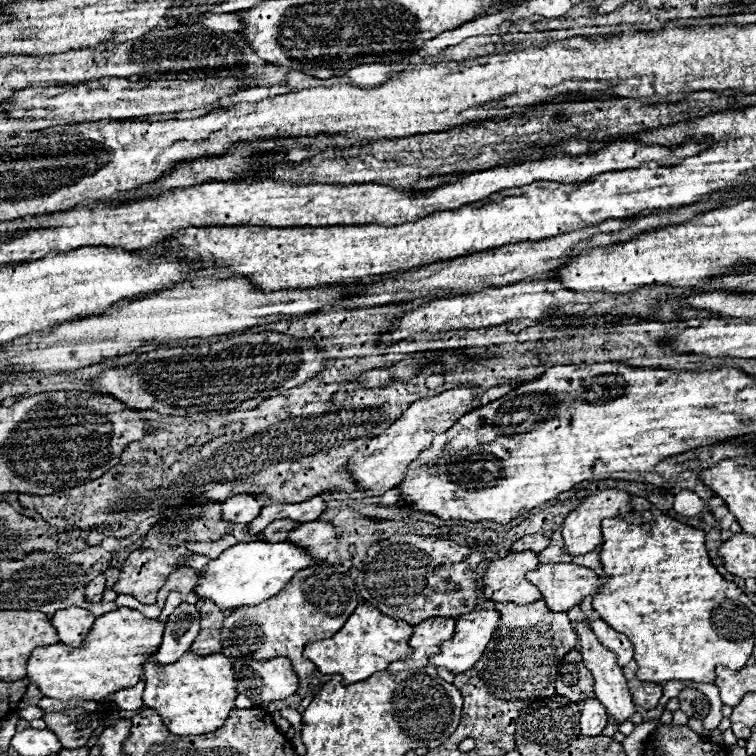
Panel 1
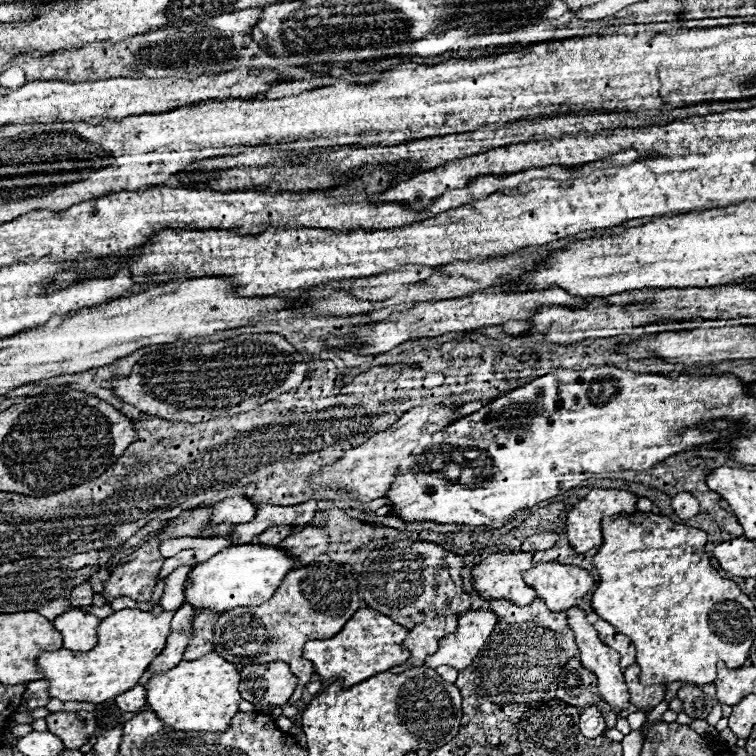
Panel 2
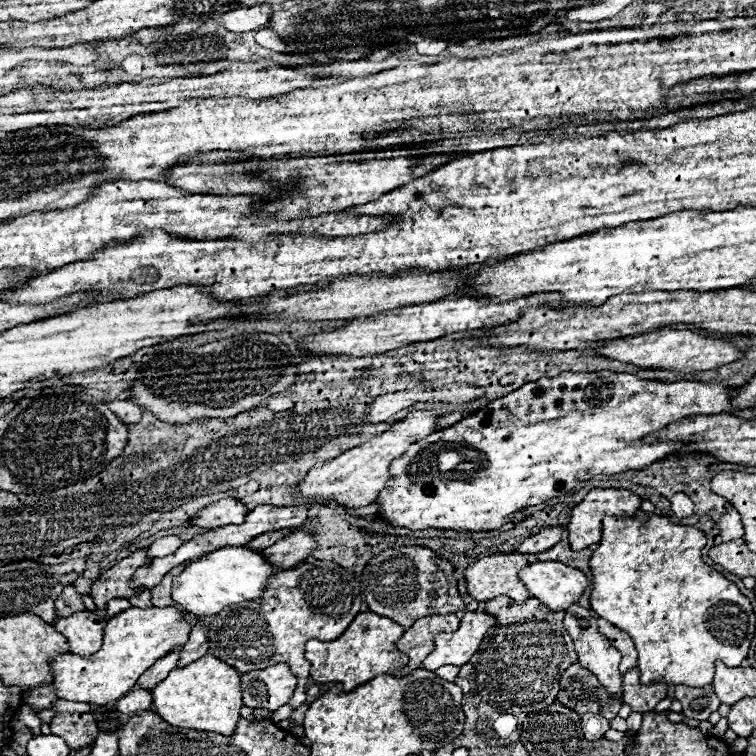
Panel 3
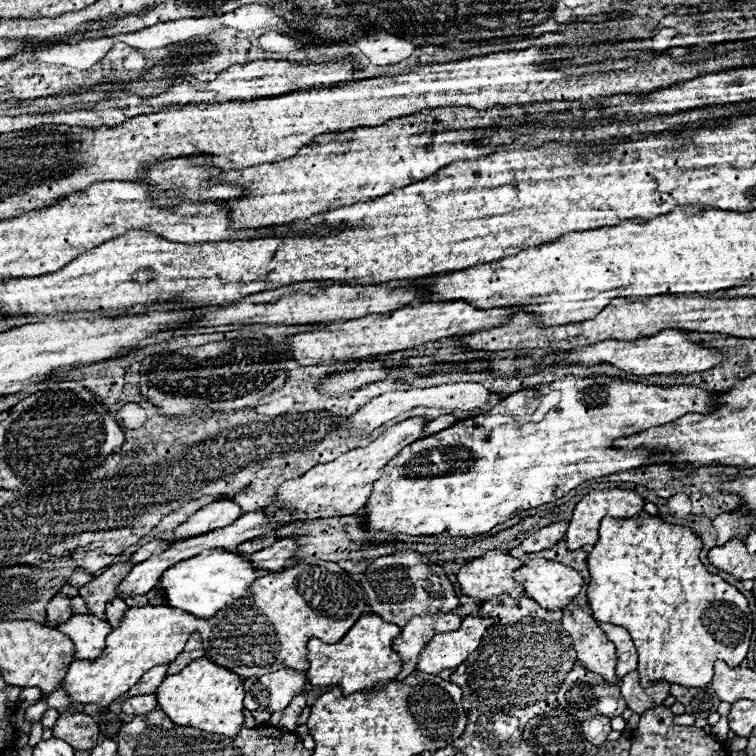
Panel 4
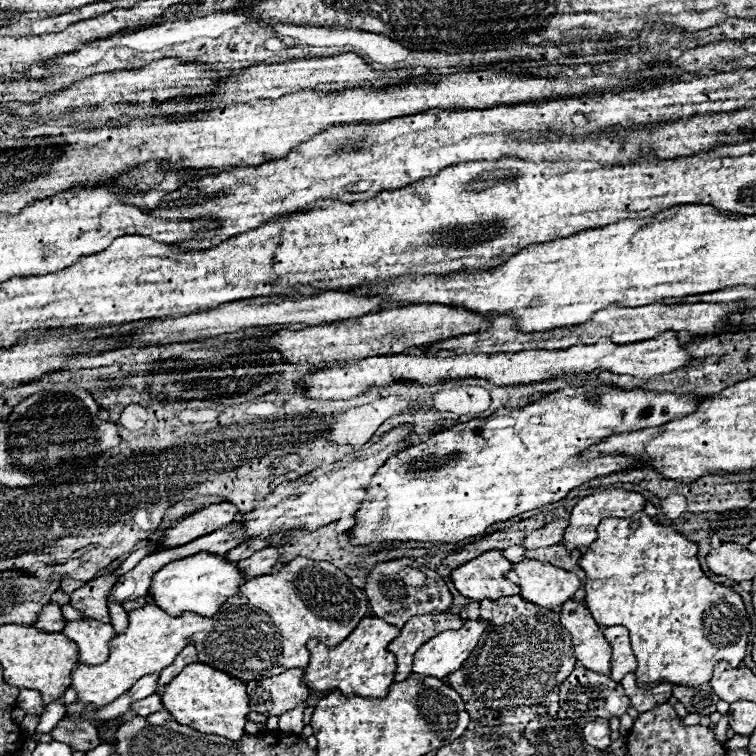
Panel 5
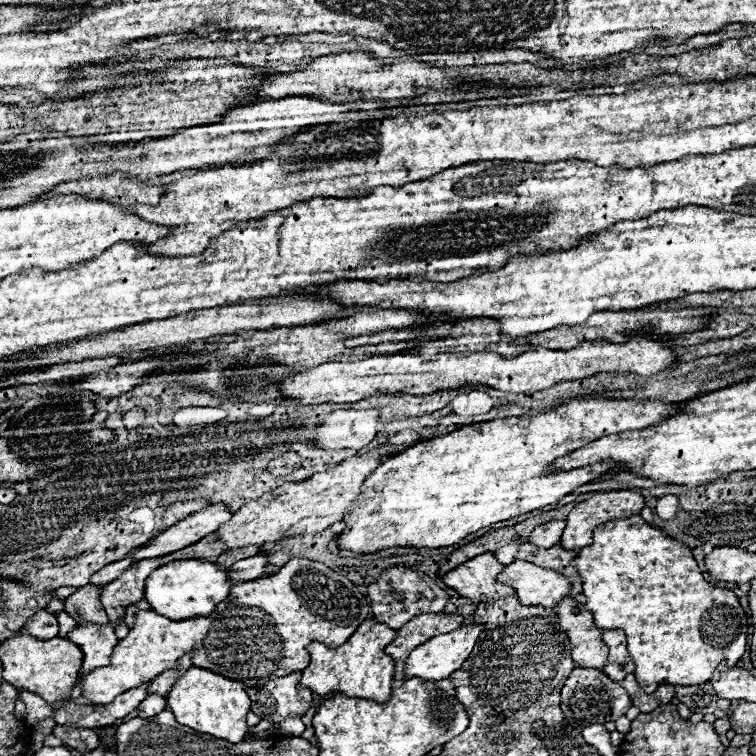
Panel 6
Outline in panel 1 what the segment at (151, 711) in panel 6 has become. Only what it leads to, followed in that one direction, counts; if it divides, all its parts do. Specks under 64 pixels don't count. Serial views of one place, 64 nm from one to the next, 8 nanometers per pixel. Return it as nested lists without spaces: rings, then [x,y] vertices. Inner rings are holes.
[[[138,682],[132,688],[124,688],[112,694],[112,700],[122,708],[122,710],[138,710],[144,706],[142,702],[142,690],[144,690],[144,682]]]

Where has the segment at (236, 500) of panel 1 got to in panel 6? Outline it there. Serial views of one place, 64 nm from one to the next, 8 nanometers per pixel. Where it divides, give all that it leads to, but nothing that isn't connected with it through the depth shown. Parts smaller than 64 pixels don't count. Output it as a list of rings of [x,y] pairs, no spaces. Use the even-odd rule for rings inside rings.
[[[224,504],[206,506],[200,512],[194,512],[184,520],[176,522],[174,526],[158,534],[154,540],[138,548],[138,552],[132,556],[134,564],[152,556],[166,556],[168,552],[176,552],[178,548],[186,548],[188,544],[196,544],[204,536],[216,532],[216,528],[220,528],[230,518],[232,512]]]

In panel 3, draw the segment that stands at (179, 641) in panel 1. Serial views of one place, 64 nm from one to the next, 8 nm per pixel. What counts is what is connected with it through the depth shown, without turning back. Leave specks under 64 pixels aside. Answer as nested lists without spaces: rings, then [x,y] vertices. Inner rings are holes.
[[[170,652],[168,656],[156,660],[156,664],[152,664],[136,682],[136,688],[144,688],[144,690],[152,690],[152,686],[156,686],[158,680],[164,680],[164,676],[168,676],[170,670],[174,670],[176,662],[180,658],[180,652]]]

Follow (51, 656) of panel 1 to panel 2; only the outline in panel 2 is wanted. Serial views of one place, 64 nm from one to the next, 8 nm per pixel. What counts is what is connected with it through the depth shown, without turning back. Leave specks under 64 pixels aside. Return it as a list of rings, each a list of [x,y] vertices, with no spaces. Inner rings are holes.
[[[124,608],[100,622],[98,644],[94,650],[70,652],[62,648],[40,654],[38,666],[44,672],[44,680],[50,684],[50,696],[64,702],[78,700],[102,704],[120,696],[120,692],[134,688],[156,654],[166,648],[172,616],[174,612],[166,610],[162,610],[160,614],[152,614],[138,608]]]

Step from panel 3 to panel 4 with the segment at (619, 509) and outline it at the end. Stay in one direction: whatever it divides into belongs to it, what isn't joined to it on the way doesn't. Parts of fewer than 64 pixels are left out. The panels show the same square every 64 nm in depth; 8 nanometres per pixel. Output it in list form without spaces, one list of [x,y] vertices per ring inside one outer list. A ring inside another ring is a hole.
[[[594,490],[586,494],[574,508],[570,526],[566,530],[566,544],[570,550],[594,546],[598,540],[598,526],[604,516],[632,518],[644,508],[644,498],[634,490]]]

